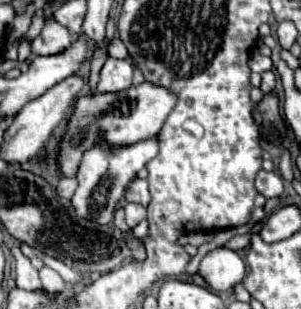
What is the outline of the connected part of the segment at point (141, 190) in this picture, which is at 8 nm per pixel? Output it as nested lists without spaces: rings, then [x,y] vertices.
[[[134,178],[132,184],[126,190],[126,198],[150,198],[148,182],[146,180],[140,180],[140,178]]]

